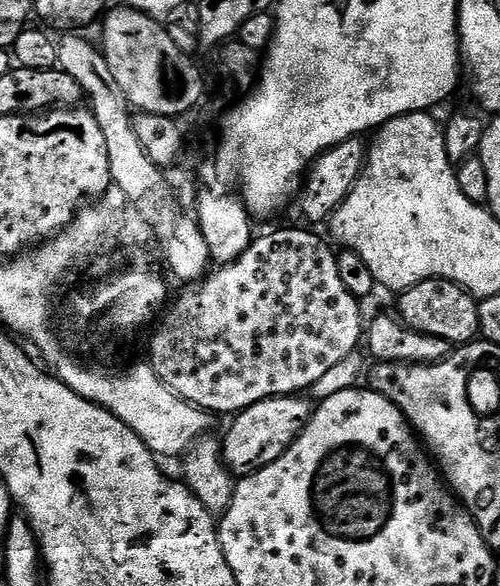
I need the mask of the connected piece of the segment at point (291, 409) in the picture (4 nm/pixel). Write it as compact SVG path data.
M305 396L268 398L251 404L230 421L233 423L229 431L225 438L220 439L225 467L234 476L244 476L267 468L267 464L275 464L275 460L279 460L279 456L283 456L283 452L287 452L287 448L291 448L293 441L301 435L301 429L308 424L313 411L310 399Z

